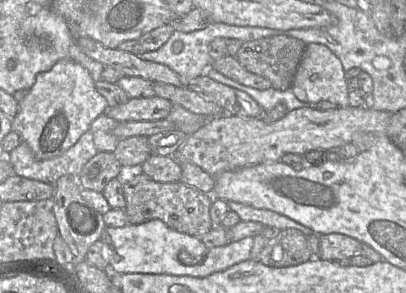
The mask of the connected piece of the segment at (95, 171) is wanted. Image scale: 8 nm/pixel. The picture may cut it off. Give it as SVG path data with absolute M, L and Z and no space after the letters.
M98 152L85 164L79 174L80 188L103 192L106 185L118 176L121 167L114 153Z

